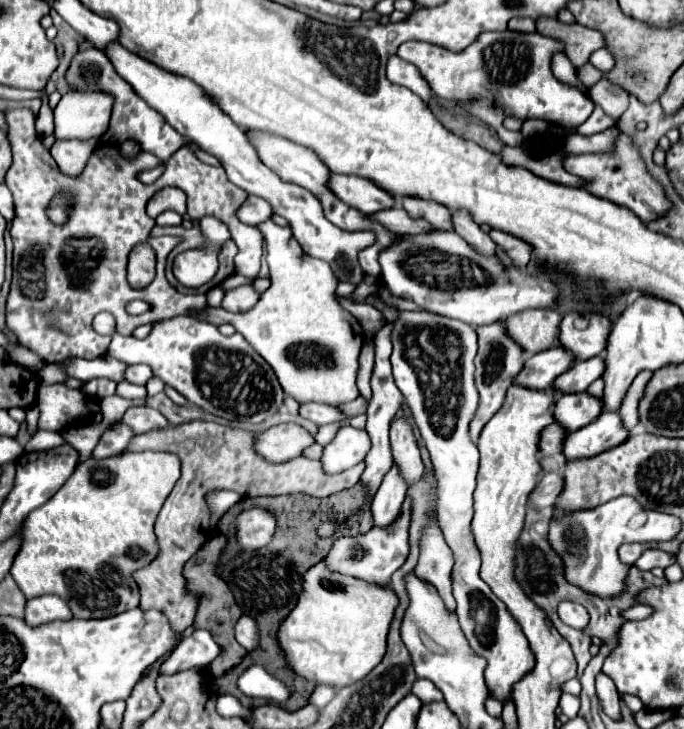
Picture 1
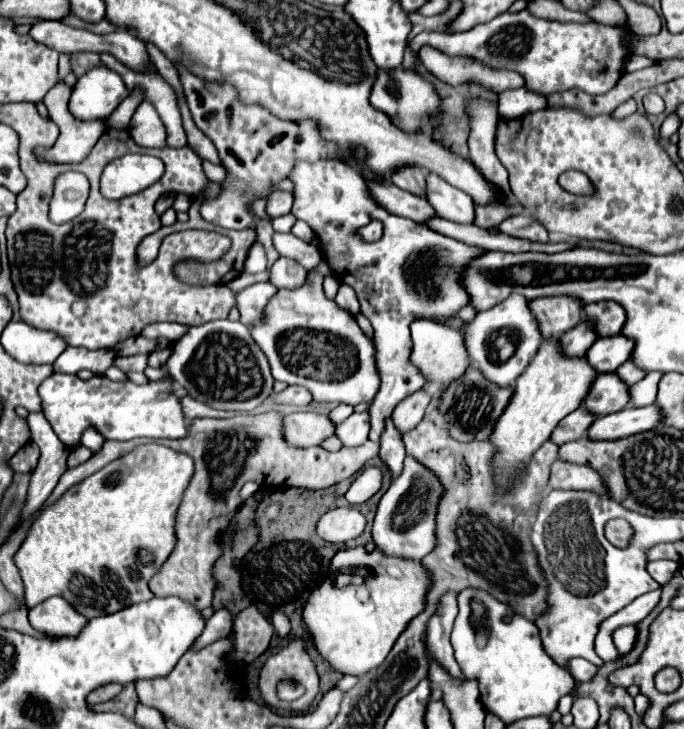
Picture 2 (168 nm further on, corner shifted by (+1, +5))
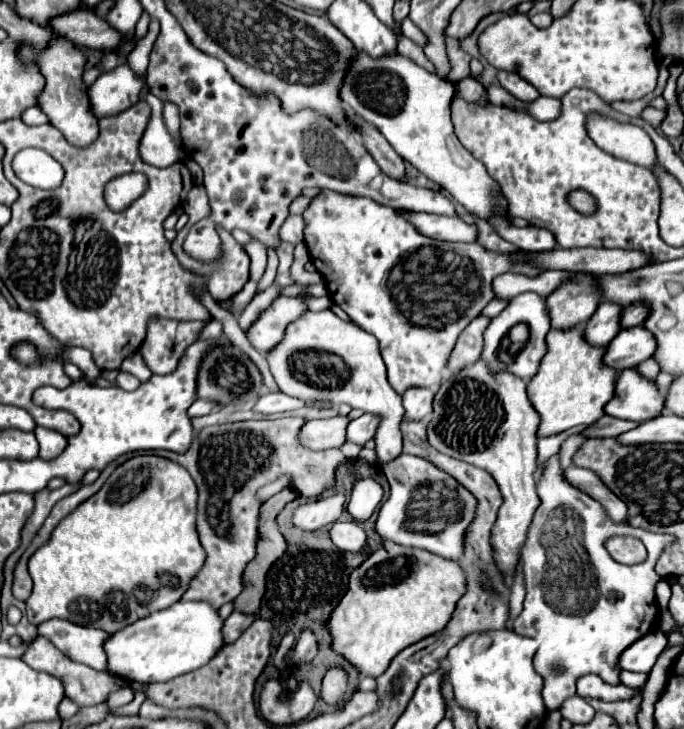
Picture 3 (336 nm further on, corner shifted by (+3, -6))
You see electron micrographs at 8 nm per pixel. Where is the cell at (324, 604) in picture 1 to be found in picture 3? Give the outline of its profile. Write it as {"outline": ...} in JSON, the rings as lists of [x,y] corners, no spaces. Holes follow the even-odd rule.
{"outline":[[[386,540],[382,548],[374,550],[370,558],[350,574],[348,592],[344,594],[344,598],[340,600],[340,604],[336,606],[336,610],[328,620],[328,630],[332,634],[332,648],[346,660],[350,660],[362,676],[378,678],[380,674],[384,674],[390,660],[406,646],[416,644],[418,640],[444,630],[464,592],[466,592],[466,574],[462,572],[456,560],[452,562],[442,556],[438,558],[422,548],[406,548]]]}

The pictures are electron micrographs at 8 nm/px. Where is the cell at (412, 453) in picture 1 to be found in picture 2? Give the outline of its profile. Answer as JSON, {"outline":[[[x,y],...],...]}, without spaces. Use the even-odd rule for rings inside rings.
{"outline":[[[420,389],[412,393],[412,397],[400,401],[392,413],[392,423],[396,425],[396,429],[402,435],[408,433],[408,429],[414,429],[414,425],[424,417],[428,403],[430,403],[430,393],[426,389]]]}

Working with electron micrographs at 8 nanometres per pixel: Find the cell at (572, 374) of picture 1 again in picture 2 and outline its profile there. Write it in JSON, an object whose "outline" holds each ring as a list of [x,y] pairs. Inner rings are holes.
{"outline":[[[624,335],[604,337],[588,349],[586,361],[590,363],[590,367],[596,373],[612,373],[612,371],[616,371],[616,367],[620,367],[624,361],[628,361],[632,347],[634,347],[632,341],[626,339]]]}

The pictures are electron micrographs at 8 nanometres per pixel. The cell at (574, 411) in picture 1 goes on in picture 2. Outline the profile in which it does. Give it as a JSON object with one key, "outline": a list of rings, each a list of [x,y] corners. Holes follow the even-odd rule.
{"outline":[[[616,373],[598,375],[588,395],[582,401],[582,407],[592,415],[608,415],[624,409],[628,405],[628,385],[624,385]]]}

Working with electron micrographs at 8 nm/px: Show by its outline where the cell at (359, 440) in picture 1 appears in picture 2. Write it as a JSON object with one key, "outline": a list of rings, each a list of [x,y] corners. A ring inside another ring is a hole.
{"outline":[[[354,413],[344,423],[336,427],[336,437],[342,441],[342,447],[356,447],[368,439],[370,423],[368,413]]]}

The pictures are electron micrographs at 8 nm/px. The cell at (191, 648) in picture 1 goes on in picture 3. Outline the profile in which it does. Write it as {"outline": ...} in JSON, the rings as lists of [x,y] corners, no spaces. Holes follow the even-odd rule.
{"outline":[[[232,612],[232,616],[224,622],[224,636],[228,642],[238,640],[238,636],[256,620],[256,614],[244,614],[244,612]]]}

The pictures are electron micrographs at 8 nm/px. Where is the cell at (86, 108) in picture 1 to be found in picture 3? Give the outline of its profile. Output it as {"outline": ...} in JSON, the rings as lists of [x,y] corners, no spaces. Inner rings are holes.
{"outline":[[[120,64],[110,72],[104,72],[88,90],[94,114],[110,116],[120,114],[140,100],[140,92],[146,86],[146,74],[136,76],[128,64]]]}

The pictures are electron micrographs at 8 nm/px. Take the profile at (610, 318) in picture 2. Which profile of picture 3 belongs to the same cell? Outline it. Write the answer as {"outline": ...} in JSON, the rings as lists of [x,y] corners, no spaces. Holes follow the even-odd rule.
{"outline":[[[634,302],[634,304],[626,306],[622,312],[622,328],[632,328],[632,326],[644,324],[648,314],[650,312],[648,312],[648,306],[644,302]]]}

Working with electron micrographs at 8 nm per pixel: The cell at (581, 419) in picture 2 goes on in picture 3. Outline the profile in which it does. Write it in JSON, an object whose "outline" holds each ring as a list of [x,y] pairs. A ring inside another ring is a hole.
{"outline":[[[602,416],[594,426],[590,426],[584,436],[588,438],[600,438],[600,436],[610,436],[610,438],[616,438],[620,436],[622,432],[628,432],[632,428],[636,428],[638,424],[630,424],[630,420],[618,420],[618,418],[612,418],[612,416]]]}

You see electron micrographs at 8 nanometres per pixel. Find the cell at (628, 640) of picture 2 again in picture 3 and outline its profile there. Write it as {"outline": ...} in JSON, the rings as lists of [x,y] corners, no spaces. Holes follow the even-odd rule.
{"outline":[[[652,632],[640,640],[636,640],[630,650],[626,648],[622,652],[622,668],[630,672],[650,672],[652,666],[656,664],[660,652],[666,646],[666,636],[662,632]]]}

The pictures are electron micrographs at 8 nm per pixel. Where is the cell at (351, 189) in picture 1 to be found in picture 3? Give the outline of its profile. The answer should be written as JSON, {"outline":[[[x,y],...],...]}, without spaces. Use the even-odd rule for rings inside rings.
{"outline":[[[402,214],[408,222],[412,222],[418,232],[430,236],[434,240],[448,242],[476,242],[478,228],[476,224],[466,224],[458,216],[438,216],[438,214]]]}

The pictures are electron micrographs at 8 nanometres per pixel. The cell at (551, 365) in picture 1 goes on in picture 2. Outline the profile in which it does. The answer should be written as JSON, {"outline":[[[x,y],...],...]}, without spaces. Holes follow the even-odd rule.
{"outline":[[[582,321],[560,337],[560,351],[564,357],[584,357],[594,341],[596,333],[592,331],[592,325],[588,321]]]}

